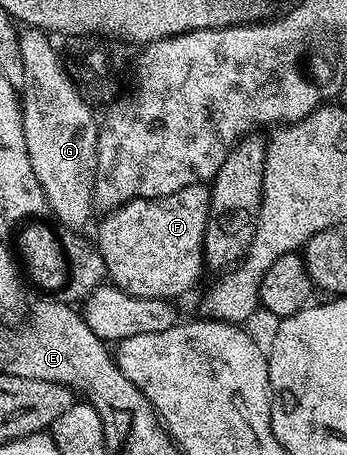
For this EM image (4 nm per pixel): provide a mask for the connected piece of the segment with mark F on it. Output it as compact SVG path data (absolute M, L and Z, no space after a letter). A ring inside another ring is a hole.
M206 183L188 185L159 199L133 199L109 212L98 227L96 248L107 265L109 282L141 299L177 300L177 295L190 291L204 272L202 246L206 237L206 223L210 220L210 188Z

